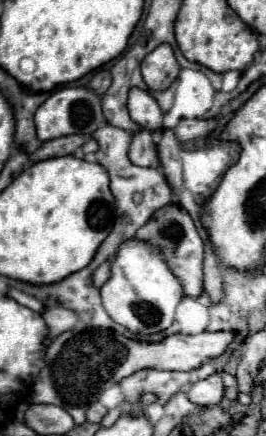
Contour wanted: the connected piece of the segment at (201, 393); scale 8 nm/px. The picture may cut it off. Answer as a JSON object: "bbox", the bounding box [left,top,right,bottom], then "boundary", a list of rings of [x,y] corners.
{"bbox":[187,373,223,407],"boundary":[[[213,373],[211,377],[197,381],[189,393],[187,393],[189,401],[201,405],[201,407],[211,407],[217,405],[223,399],[223,379],[219,373]]]}

